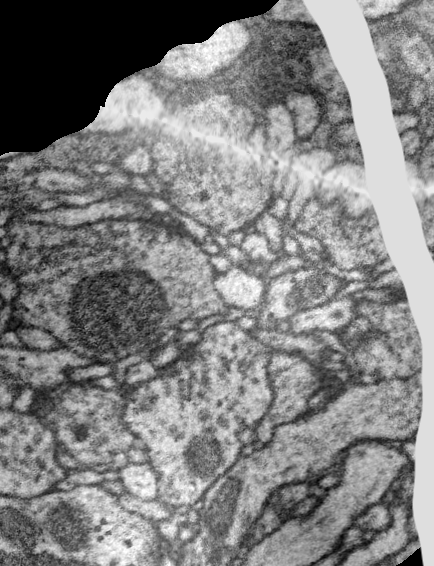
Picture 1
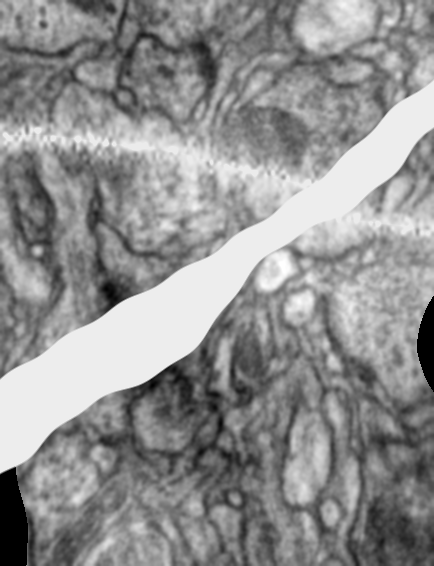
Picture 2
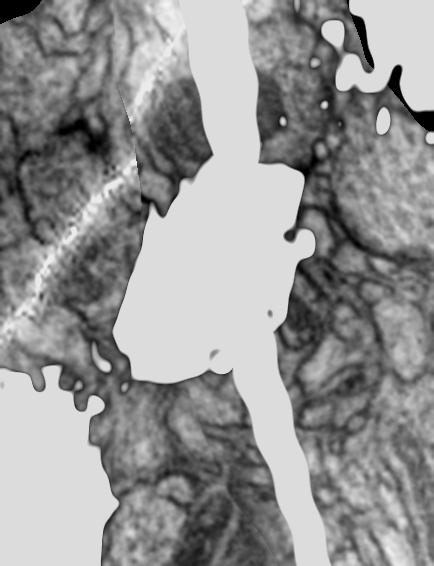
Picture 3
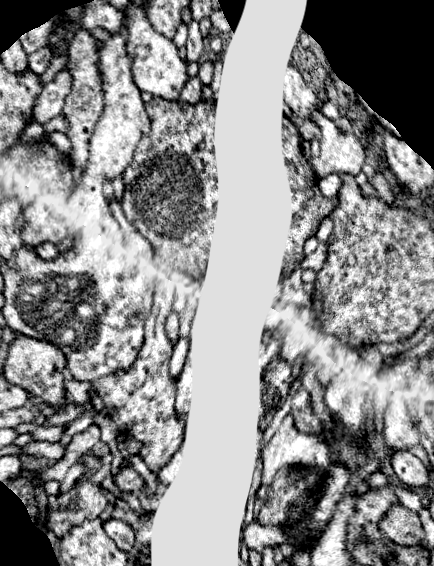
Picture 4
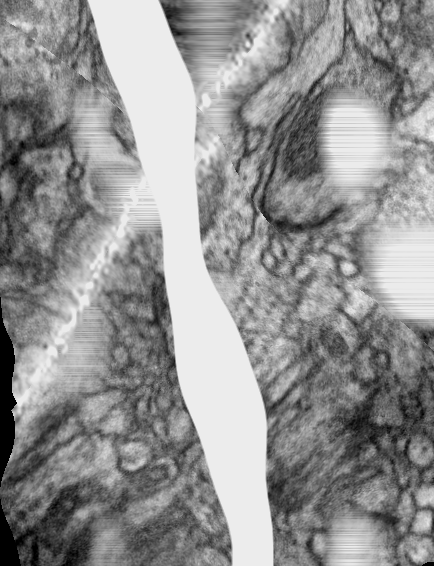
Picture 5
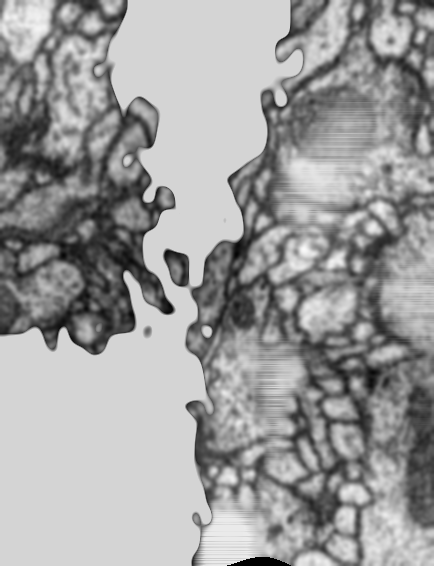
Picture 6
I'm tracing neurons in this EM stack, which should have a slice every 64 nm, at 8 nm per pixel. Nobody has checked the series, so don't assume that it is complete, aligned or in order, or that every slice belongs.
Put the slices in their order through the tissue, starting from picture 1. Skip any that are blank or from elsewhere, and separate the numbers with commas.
1, 2, 3, 4, 5, 6

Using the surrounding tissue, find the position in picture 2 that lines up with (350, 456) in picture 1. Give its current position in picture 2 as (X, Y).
(50, 274)

